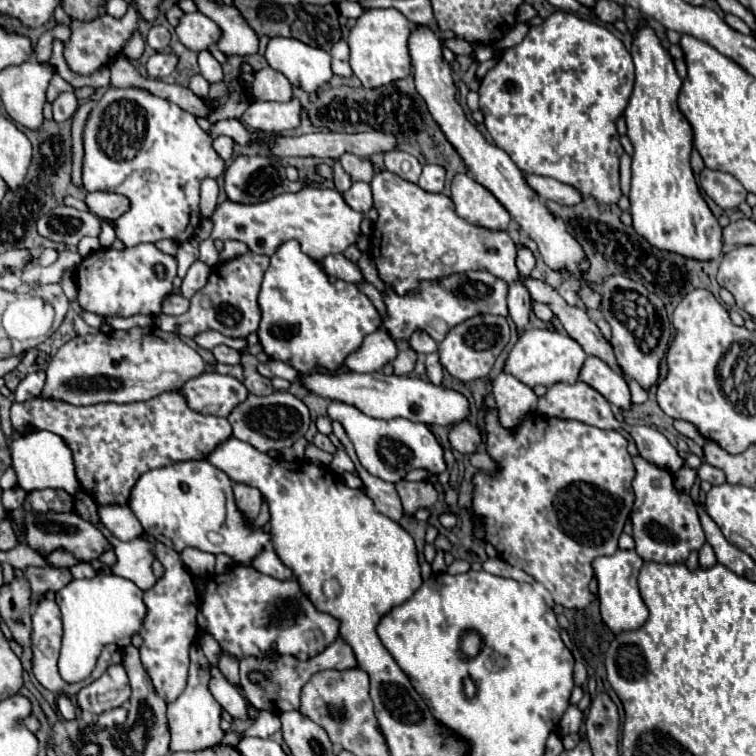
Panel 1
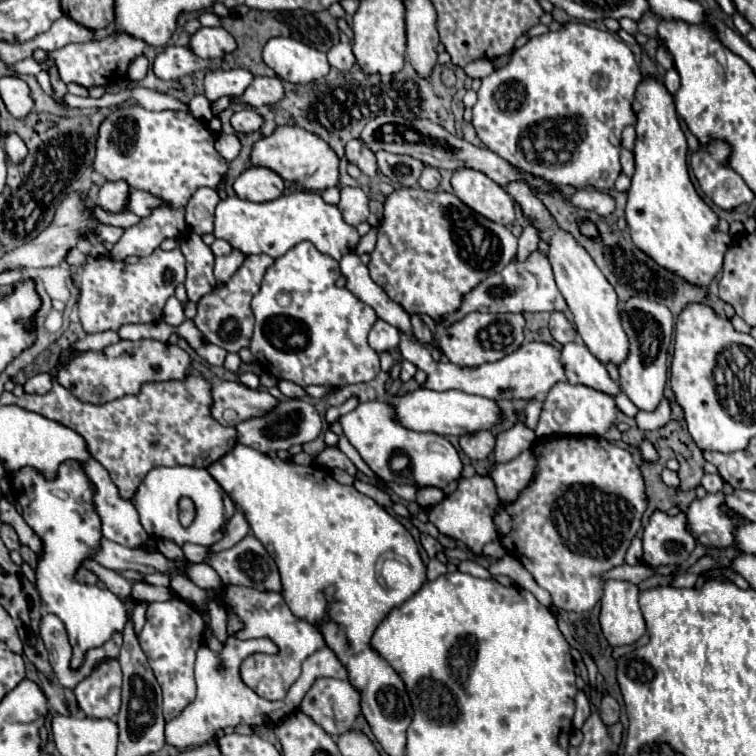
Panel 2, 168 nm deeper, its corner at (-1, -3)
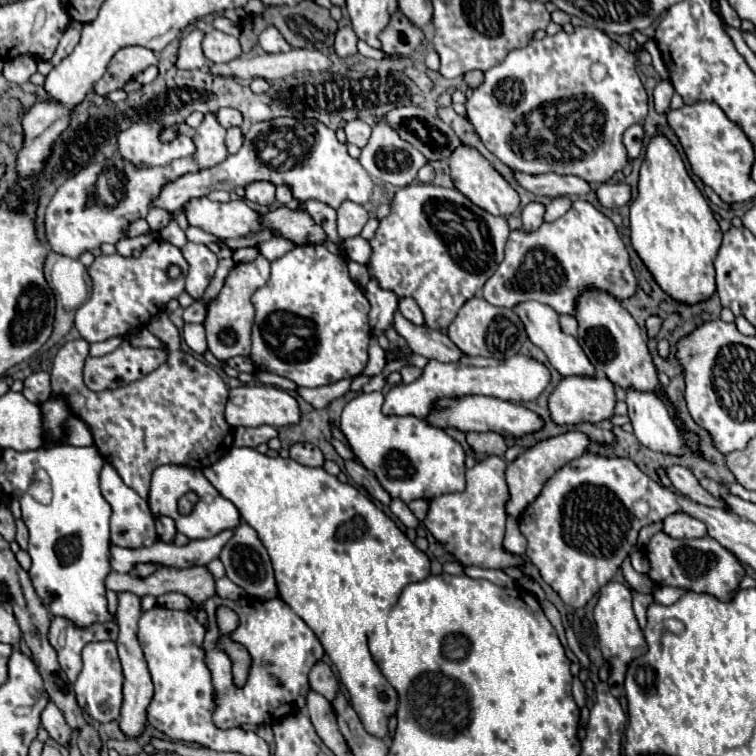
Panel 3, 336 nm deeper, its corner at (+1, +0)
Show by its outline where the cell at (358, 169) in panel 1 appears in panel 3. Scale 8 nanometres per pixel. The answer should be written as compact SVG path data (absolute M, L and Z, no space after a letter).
M356 119L356 121L348 121L346 127L344 127L344 131L346 131L348 143L358 145L360 149L364 149L364 145L368 143L368 137L370 137L370 131L372 131L372 129L370 129L364 121Z

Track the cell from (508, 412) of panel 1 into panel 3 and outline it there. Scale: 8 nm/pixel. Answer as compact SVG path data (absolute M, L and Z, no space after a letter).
M486 457L466 471L464 491L446 493L432 499L432 507L424 519L424 525L462 565L504 569L520 563L518 555L510 555L502 549L502 537L508 519L504 511L504 503L508 501L504 469L504 457Z

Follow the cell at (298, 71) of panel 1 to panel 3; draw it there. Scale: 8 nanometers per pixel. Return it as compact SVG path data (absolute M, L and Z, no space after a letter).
M268 27L266 31L262 31L262 35L260 35L260 47L266 53L288 53L288 51L292 51L292 47L288 45L288 41L274 27Z

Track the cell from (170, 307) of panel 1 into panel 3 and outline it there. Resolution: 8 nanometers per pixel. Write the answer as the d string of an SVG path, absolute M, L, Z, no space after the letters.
M194 301L190 307L184 309L186 323L202 323L206 317L206 305L202 301Z

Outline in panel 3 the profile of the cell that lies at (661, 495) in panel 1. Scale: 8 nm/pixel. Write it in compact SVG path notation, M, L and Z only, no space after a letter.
M658 531L646 545L646 557L652 567L648 577L654 583L684 587L696 593L710 593L722 601L728 601L732 597L732 593L738 589L738 583L744 577L744 569L738 563L738 559L712 537L686 541L668 537L664 531Z

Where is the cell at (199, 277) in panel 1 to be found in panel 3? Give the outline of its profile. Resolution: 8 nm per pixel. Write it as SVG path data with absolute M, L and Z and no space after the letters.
M186 243L182 253L190 265L186 275L186 291L192 299L202 299L214 271L218 265L218 257L202 243Z

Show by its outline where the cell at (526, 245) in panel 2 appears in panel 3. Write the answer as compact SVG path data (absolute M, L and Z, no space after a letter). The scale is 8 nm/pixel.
M528 203L522 209L522 229L524 231L536 231L542 225L542 217L544 217L544 205L540 203Z

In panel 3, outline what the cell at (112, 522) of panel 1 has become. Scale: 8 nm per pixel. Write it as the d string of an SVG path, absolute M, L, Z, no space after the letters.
M104 463L100 471L100 489L104 499L112 507L112 519L110 519L110 541L120 547L148 547L152 545L158 535L154 529L154 517L148 509L146 499L142 499L138 493L134 493L130 487L126 487L116 473L116 469L110 463Z

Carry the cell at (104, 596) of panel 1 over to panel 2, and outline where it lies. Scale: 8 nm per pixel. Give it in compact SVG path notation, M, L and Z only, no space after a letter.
M66 460L58 466L54 480L44 478L36 468L20 468L8 472L12 492L22 494L18 502L24 510L26 524L42 542L42 554L36 566L36 590L42 598L42 610L58 616L70 636L74 648L72 668L80 668L86 650L102 646L114 632L122 632L128 620L130 604L114 596L106 588L78 582L74 576L86 560L92 560L102 540L102 522L94 506L94 484L88 480L78 460Z

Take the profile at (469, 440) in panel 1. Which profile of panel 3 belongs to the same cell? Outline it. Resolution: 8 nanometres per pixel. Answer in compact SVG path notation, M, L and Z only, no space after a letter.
M466 433L468 445L474 449L474 453L484 455L504 455L506 443L504 437L498 433Z

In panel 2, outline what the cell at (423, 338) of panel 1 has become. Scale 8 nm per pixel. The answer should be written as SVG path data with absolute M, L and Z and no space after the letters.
M410 314L410 318L412 318L414 336L418 336L418 342L420 342L420 344L428 346L428 344L430 344L430 340L432 340L432 332L430 332L430 328L422 322L422 318L420 318L418 314Z

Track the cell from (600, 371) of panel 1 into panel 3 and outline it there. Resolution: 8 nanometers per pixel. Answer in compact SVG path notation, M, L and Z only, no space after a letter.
M524 301L524 303L516 305L514 311L516 311L518 317L522 319L530 341L532 341L534 345L538 345L538 347L546 353L550 365L552 365L562 377L570 377L570 375L596 377L596 369L592 369L592 363L588 361L588 357L586 357L586 353L582 351L582 347L578 345L578 341L576 341L574 337L570 337L570 335L564 335L564 333L558 329L558 323L556 323L558 313L556 313L554 309L550 309L548 305L538 303L538 301Z

